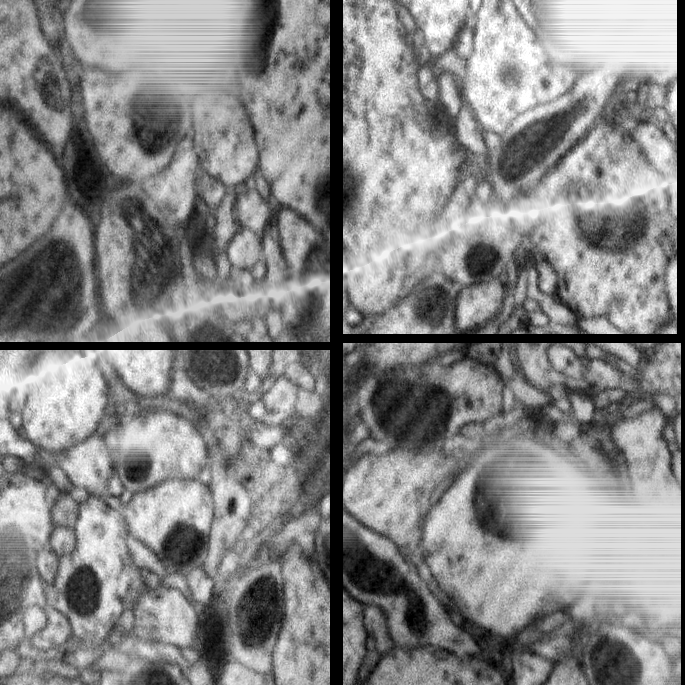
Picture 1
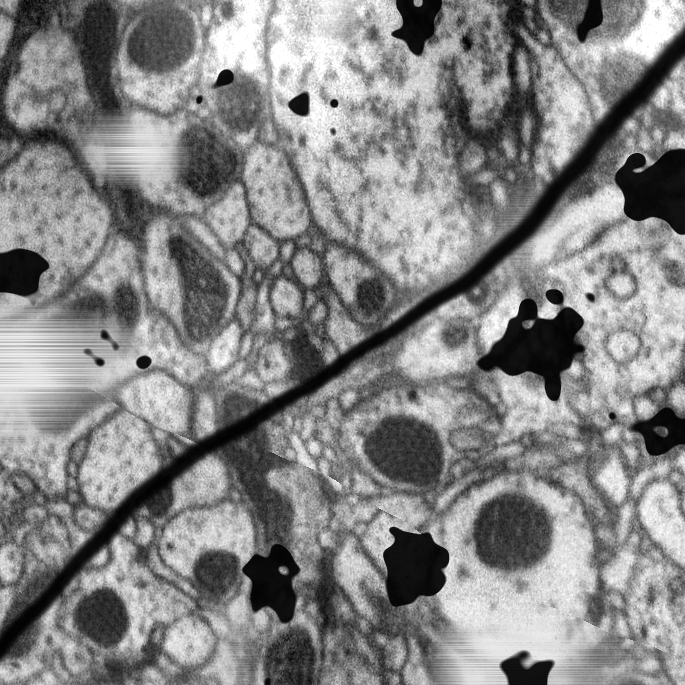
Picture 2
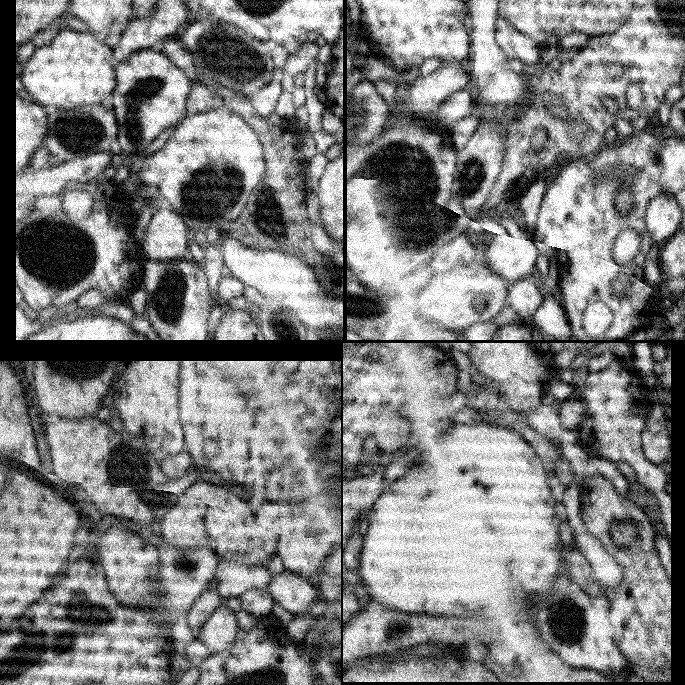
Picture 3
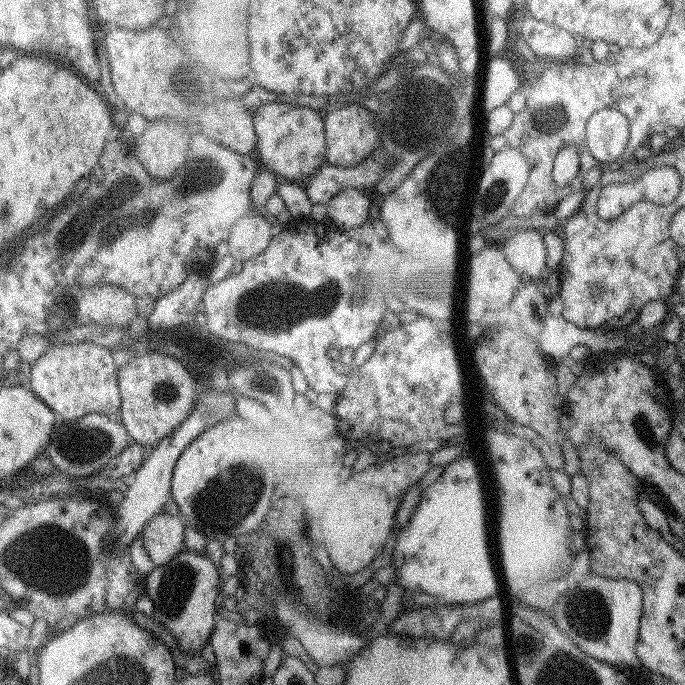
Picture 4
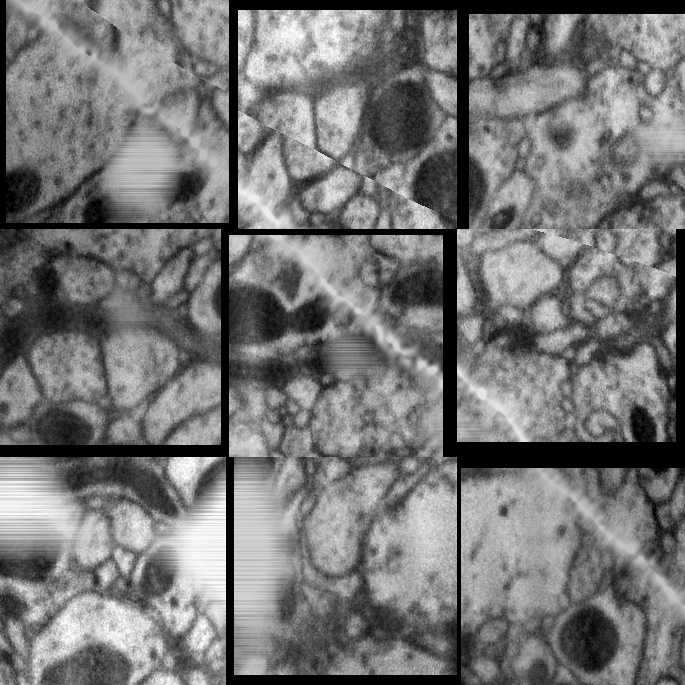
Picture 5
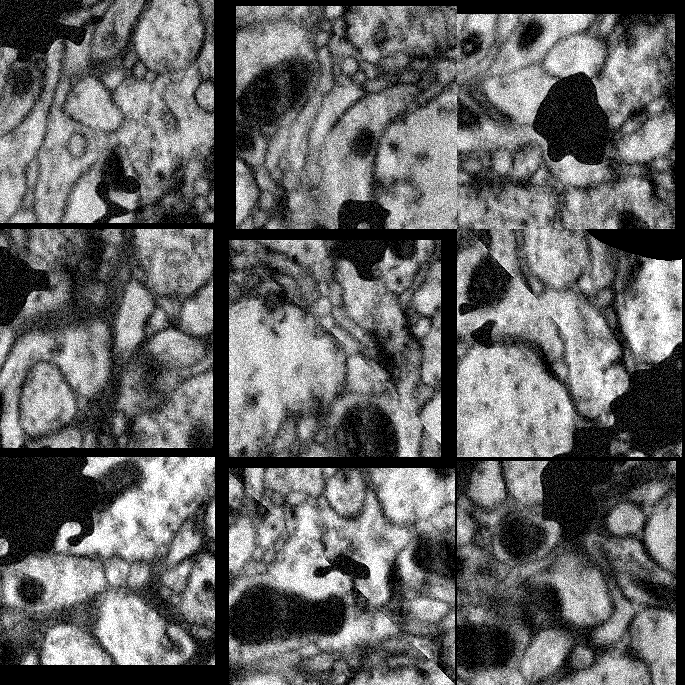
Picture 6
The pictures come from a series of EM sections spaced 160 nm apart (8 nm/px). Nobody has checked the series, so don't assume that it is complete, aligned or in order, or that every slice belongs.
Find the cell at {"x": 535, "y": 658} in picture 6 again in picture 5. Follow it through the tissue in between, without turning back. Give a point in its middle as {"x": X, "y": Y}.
{"x": 94, "y": 545}

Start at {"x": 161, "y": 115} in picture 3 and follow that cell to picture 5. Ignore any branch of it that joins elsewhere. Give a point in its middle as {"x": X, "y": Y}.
{"x": 140, "y": 361}

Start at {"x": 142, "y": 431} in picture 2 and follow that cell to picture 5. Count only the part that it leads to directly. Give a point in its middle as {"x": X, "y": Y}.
{"x": 68, "y": 365}

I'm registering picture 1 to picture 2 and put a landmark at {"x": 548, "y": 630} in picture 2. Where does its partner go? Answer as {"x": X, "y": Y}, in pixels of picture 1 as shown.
{"x": 514, "y": 581}

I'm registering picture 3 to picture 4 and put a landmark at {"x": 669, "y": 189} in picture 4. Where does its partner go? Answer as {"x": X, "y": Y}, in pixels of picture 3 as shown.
{"x": 630, "y": 176}

